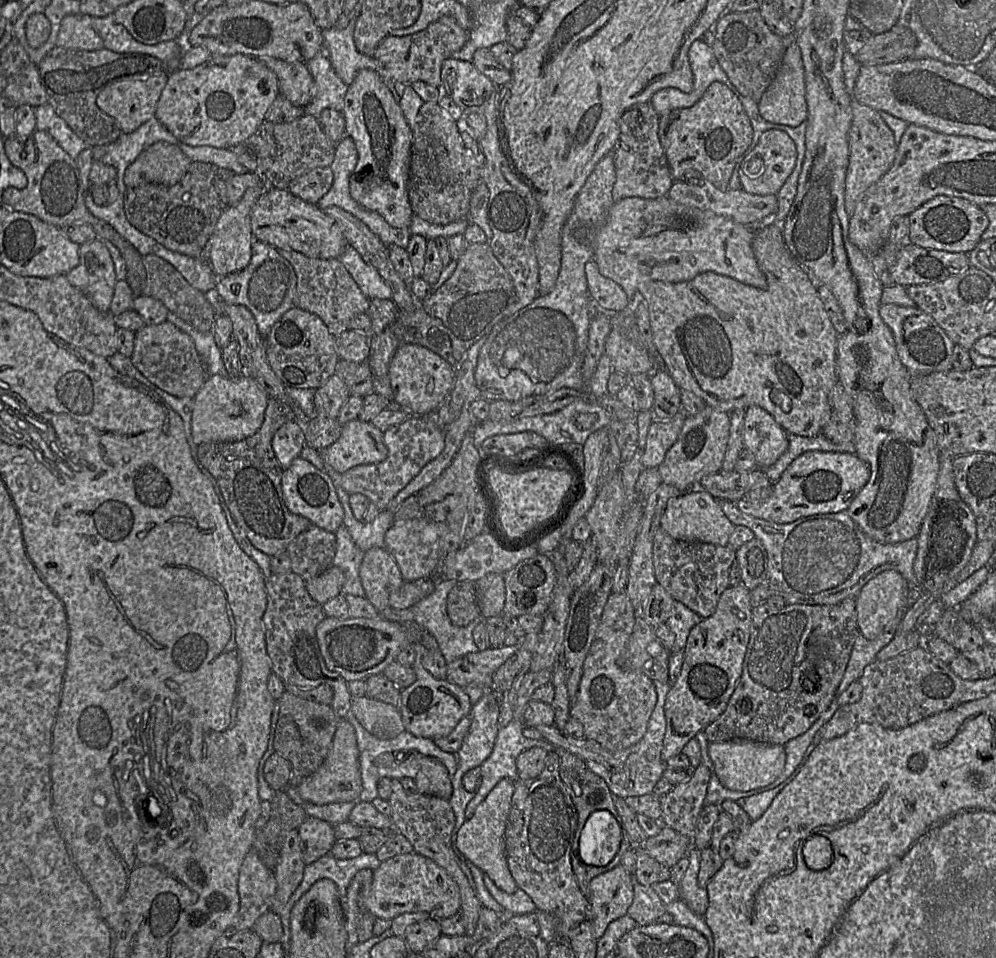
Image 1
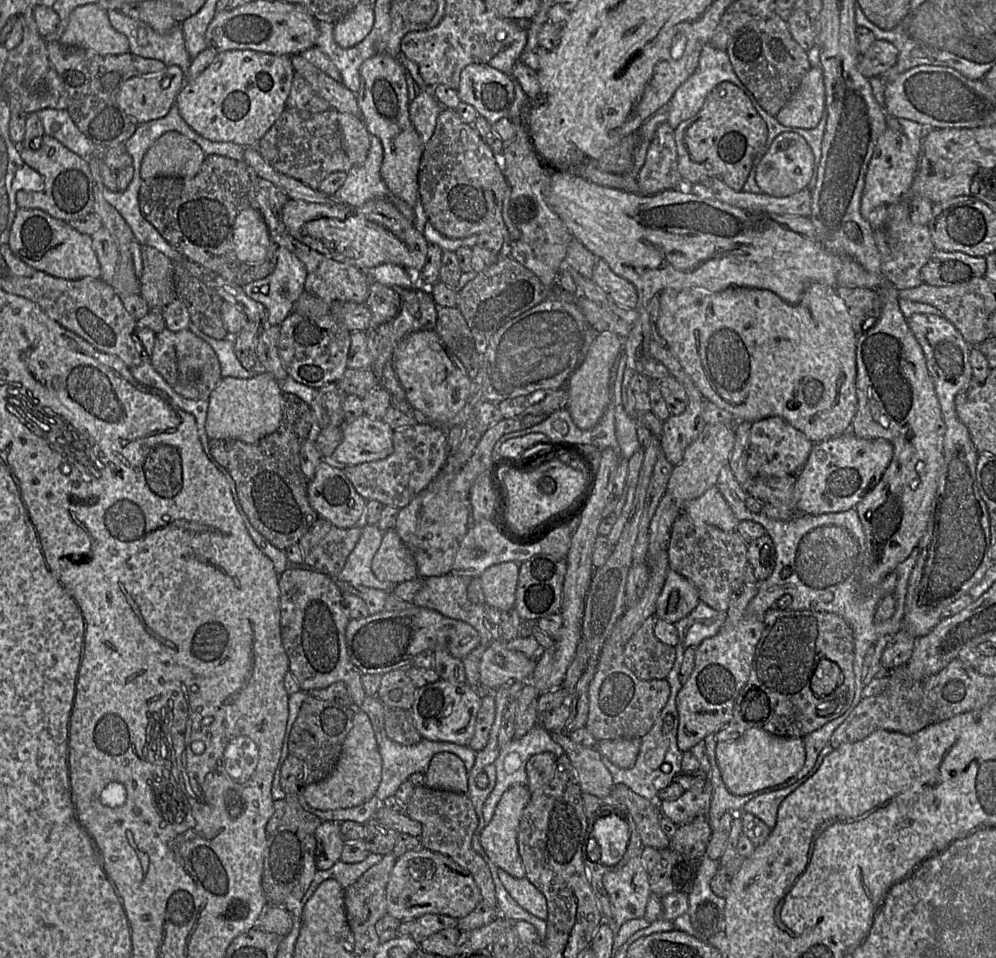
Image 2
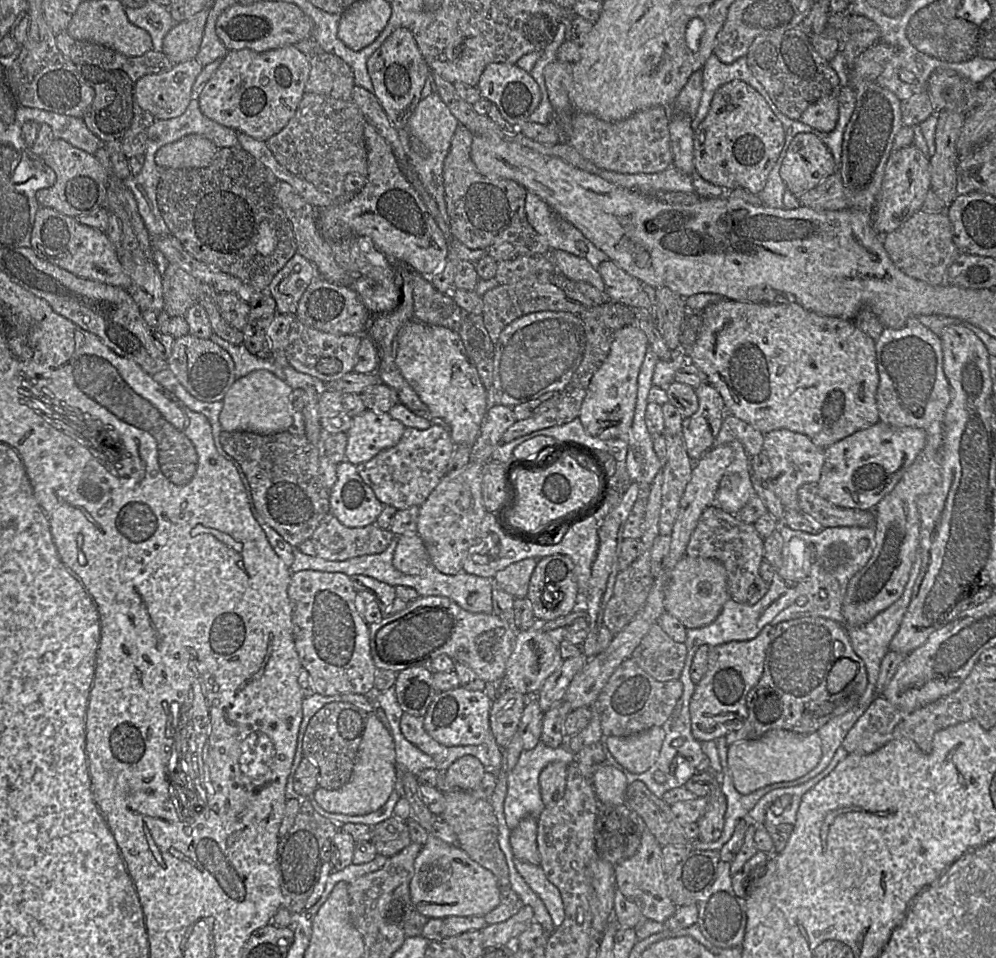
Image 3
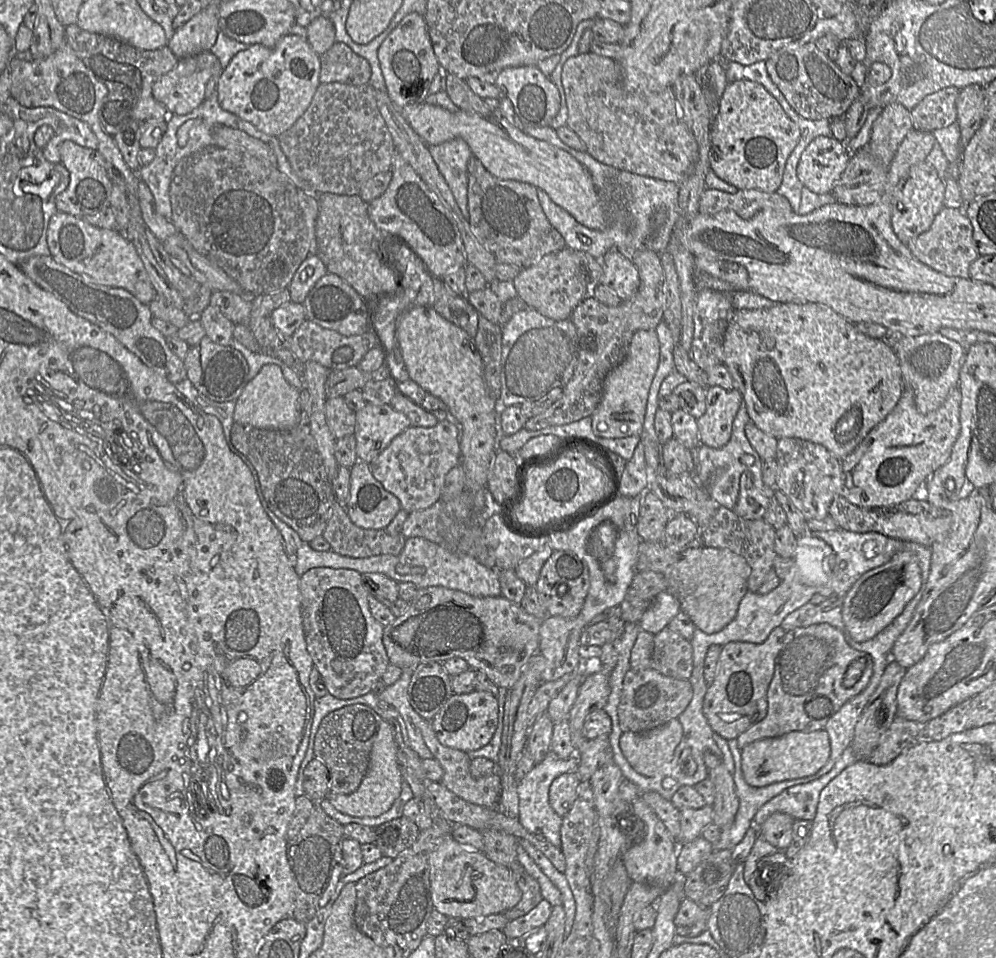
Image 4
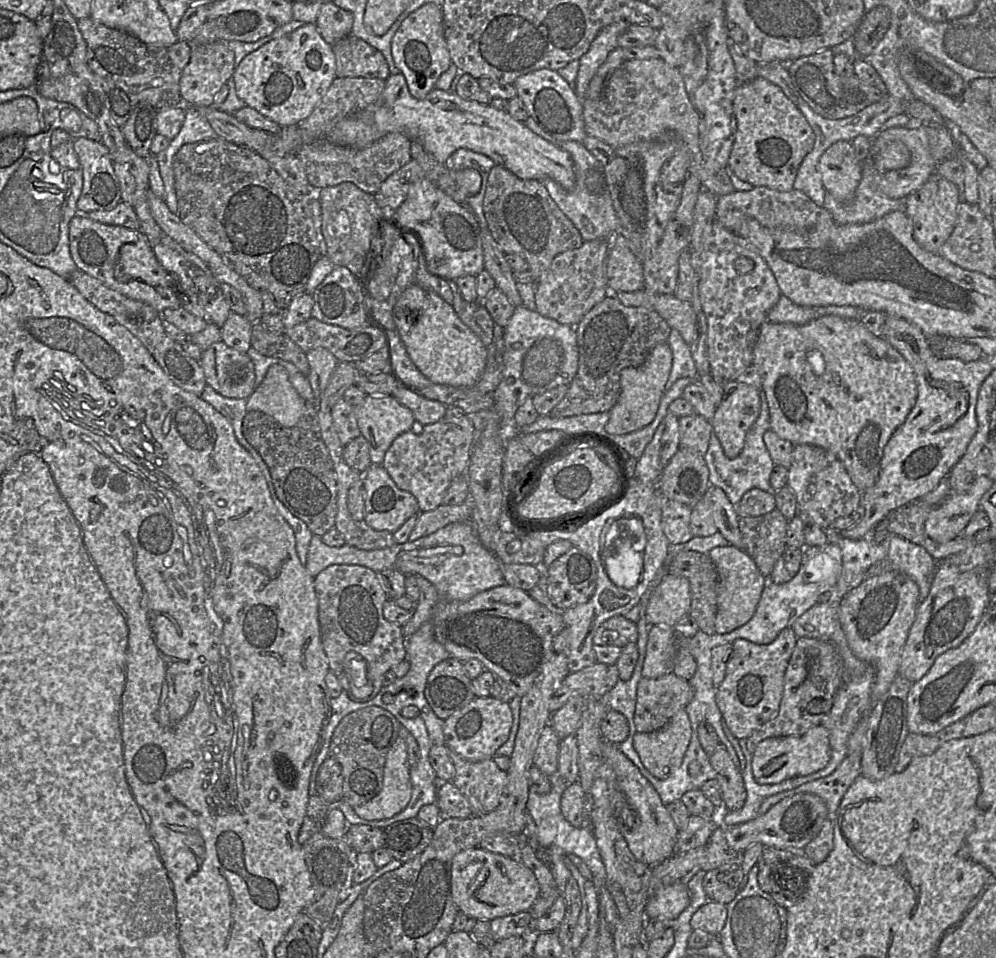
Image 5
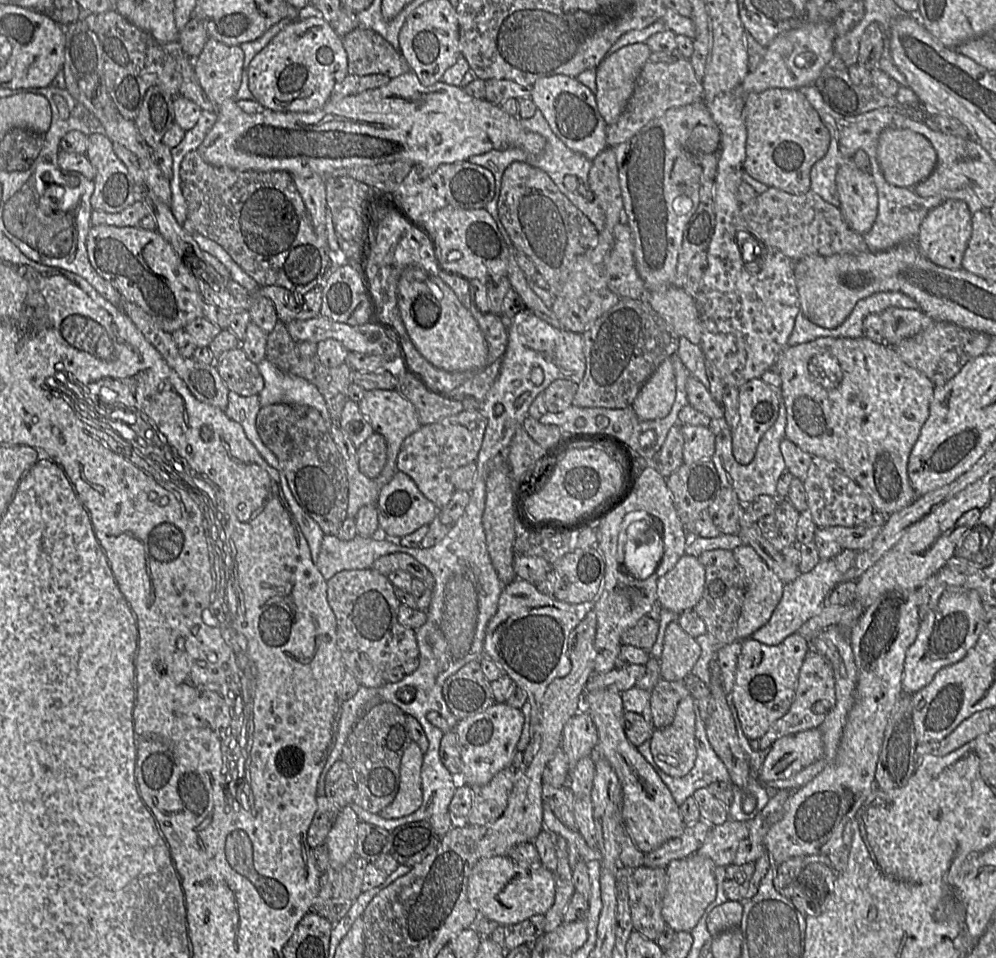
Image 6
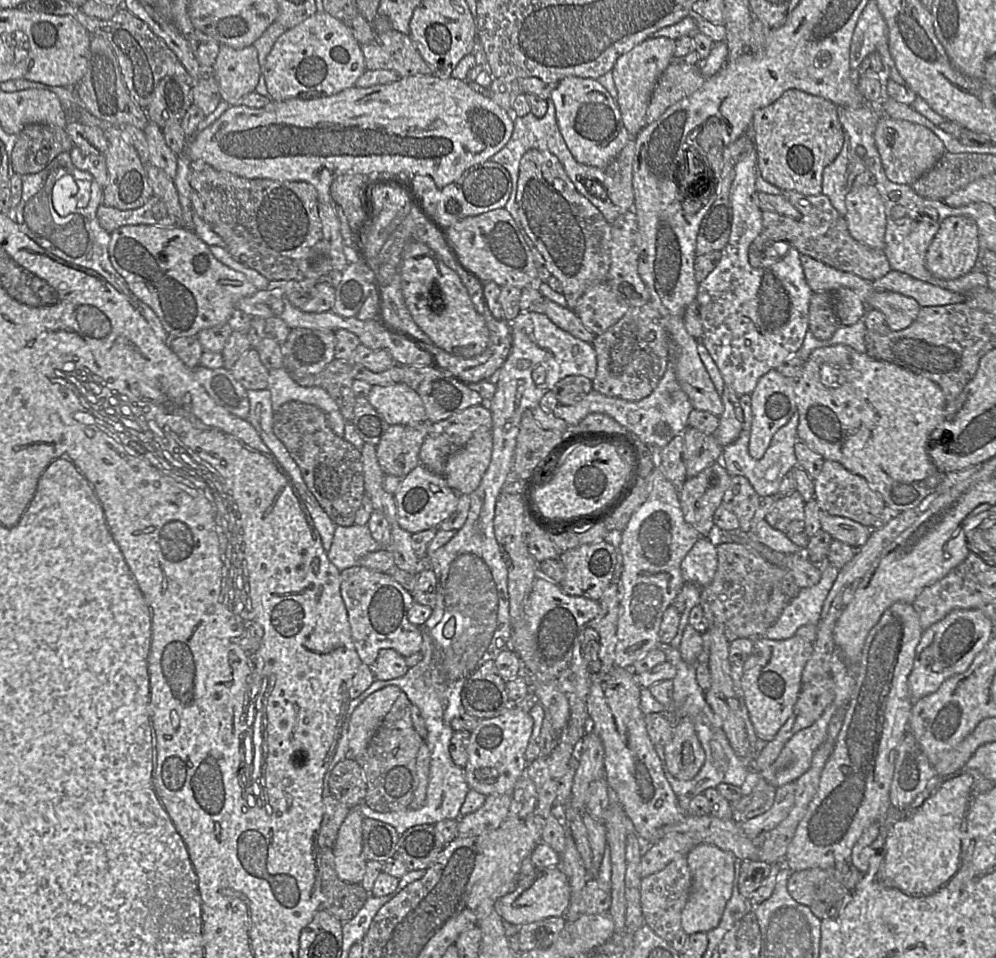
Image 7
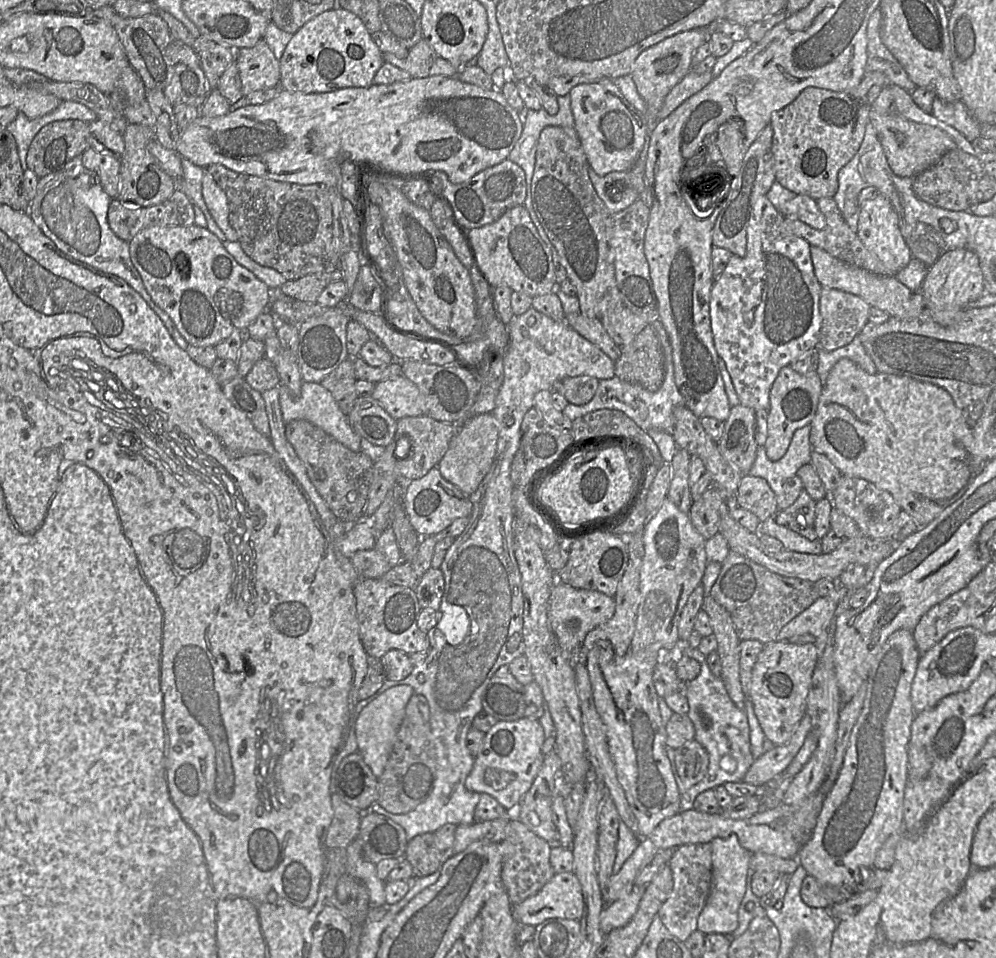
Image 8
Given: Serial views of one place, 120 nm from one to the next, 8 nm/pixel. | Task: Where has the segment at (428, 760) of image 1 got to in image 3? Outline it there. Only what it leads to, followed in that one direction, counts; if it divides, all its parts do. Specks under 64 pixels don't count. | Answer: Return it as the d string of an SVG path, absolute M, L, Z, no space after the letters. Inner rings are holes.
M465 755L455 760L445 770L445 779L450 787L470 791L480 785L486 772L486 767L478 758Z

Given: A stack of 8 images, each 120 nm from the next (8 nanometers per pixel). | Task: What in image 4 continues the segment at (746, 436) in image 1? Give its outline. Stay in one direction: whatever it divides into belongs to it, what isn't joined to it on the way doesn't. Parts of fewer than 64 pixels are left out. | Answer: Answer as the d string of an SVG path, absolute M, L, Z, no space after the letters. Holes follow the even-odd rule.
M798 438L778 439L775 460L778 475L774 490L784 493L807 521L826 518L833 500L843 494L841 461L822 445Z

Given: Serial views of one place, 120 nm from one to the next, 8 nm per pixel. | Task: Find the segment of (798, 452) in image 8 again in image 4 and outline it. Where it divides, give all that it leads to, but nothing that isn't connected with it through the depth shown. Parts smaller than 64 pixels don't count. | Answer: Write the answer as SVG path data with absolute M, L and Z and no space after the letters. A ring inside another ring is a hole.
M742 405L734 418L731 438L726 445L721 448L711 448L706 445L700 445L695 451L696 479L699 483L707 487L711 497L715 501L729 510L733 510L735 507L740 491L740 478L744 473L751 477L754 488L761 492L768 491L768 488L762 480L761 457L750 444L744 431L745 425L749 422L750 419L747 410ZM745 454L754 456L755 462L752 465L747 466L742 463L741 458Z

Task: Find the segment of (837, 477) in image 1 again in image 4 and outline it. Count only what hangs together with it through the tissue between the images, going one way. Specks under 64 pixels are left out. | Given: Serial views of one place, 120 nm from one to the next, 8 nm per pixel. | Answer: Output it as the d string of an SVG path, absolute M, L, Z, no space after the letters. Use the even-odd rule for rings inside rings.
M956 387L938 409L923 414L918 411L911 390L905 388L894 409L841 461L845 479L842 496L865 509L896 506L916 498L916 494L933 472L949 460L952 447L960 433L960 402L961 393Z

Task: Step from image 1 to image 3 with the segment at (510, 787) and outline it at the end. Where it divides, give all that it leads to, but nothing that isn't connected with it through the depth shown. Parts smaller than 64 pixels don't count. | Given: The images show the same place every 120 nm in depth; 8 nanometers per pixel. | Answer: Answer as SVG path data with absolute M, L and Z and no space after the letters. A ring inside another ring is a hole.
M526 817L511 830L510 846L517 860L539 864L537 848L537 819Z

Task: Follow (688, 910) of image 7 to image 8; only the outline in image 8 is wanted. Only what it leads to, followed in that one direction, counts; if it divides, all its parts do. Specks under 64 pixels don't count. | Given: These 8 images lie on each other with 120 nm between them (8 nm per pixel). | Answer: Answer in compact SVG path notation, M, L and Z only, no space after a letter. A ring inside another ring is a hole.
M736 837L716 838L710 842L712 853L712 880L706 904L697 921L697 930L704 934L732 935L739 925L738 910L745 895L751 870L752 854L743 848Z

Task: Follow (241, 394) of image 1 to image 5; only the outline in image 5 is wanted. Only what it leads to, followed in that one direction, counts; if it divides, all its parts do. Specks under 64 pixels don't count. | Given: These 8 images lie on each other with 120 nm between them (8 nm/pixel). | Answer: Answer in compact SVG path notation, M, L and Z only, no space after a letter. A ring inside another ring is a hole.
M274 364L247 398L246 408L247 412L263 412L280 426L291 428L297 425L303 415L305 401L292 386L286 369Z

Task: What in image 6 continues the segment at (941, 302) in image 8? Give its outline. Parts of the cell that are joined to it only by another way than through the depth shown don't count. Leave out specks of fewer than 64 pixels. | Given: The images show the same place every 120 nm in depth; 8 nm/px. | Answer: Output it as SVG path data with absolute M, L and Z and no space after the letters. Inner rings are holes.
M946 199L932 208L923 219L917 245L924 256L937 266L946 269L962 269L962 259L972 233L972 213L962 200Z

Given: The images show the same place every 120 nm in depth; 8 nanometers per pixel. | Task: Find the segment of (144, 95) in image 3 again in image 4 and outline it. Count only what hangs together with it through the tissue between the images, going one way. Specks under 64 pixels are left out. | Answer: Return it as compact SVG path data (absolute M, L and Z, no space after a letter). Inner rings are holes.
M211 51L179 59L172 70L153 84L153 97L165 106L170 115L189 114L204 101L208 81L214 75L220 75L222 70L219 59Z

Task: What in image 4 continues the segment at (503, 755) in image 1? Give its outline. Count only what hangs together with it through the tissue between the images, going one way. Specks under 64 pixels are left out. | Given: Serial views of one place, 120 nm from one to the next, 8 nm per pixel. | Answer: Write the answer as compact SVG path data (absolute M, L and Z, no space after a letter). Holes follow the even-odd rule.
M550 752L540 763L535 765L517 786L519 808L517 816L518 821L529 833L536 837L541 837L549 843L559 847L561 844L560 828L563 818L558 815L550 805L549 789L555 778L564 773L574 772L577 765L578 760L576 753L570 758L561 759L553 752Z

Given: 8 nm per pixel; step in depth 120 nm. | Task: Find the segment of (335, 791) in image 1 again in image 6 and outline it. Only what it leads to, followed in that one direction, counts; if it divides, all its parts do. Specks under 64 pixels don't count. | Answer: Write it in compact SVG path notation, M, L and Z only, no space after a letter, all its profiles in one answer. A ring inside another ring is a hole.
M411 742L405 749L400 764L400 784L395 799L379 816L385 819L400 818L412 814L422 804L421 767L424 753Z

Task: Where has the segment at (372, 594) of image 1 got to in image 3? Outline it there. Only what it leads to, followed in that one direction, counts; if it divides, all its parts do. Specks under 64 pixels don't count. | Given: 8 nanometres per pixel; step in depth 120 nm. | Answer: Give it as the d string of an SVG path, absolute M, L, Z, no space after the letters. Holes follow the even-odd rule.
M416 533L397 537L393 554L394 567L404 574L420 575L430 564L430 557L423 540Z

